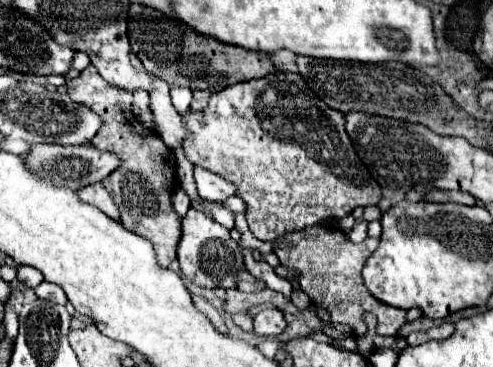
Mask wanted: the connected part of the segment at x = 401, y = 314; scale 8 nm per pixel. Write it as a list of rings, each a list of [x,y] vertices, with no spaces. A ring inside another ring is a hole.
[[[309,226],[305,230],[289,230],[289,234],[283,234],[283,238],[275,240],[275,254],[281,260],[281,266],[295,270],[299,276],[301,290],[309,296],[309,300],[323,308],[331,322],[341,322],[351,326],[353,334],[357,338],[363,338],[367,334],[367,326],[361,318],[363,312],[373,312],[379,320],[377,334],[379,336],[397,336],[397,332],[407,324],[405,310],[391,308],[385,302],[373,298],[369,290],[363,286],[363,262],[377,250],[379,238],[365,238],[363,242],[355,244],[349,240],[345,232],[331,226]]]

